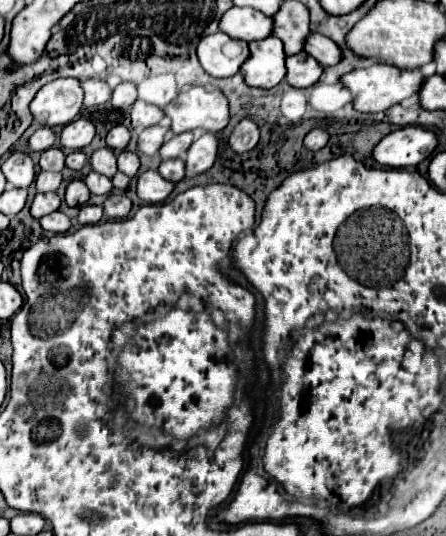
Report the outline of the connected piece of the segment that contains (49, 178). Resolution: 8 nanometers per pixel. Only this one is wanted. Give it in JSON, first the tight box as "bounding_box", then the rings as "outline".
{"bounding_box":[36,172,62,192],"outline":[[[40,172],[36,176],[38,192],[54,192],[54,190],[58,190],[60,182],[62,182],[62,174],[60,172]]]}

